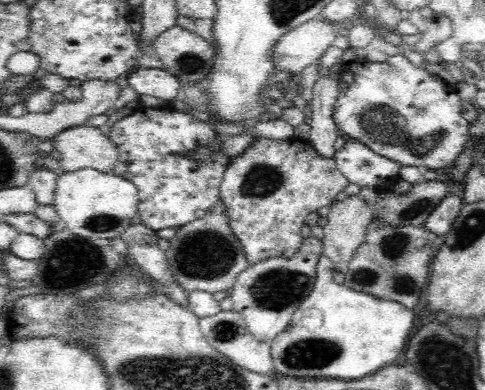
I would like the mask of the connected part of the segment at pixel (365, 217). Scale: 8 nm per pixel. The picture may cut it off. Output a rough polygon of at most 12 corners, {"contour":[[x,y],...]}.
{"contour":[[360,195],[335,201],[323,254],[346,273],[374,219]]}

